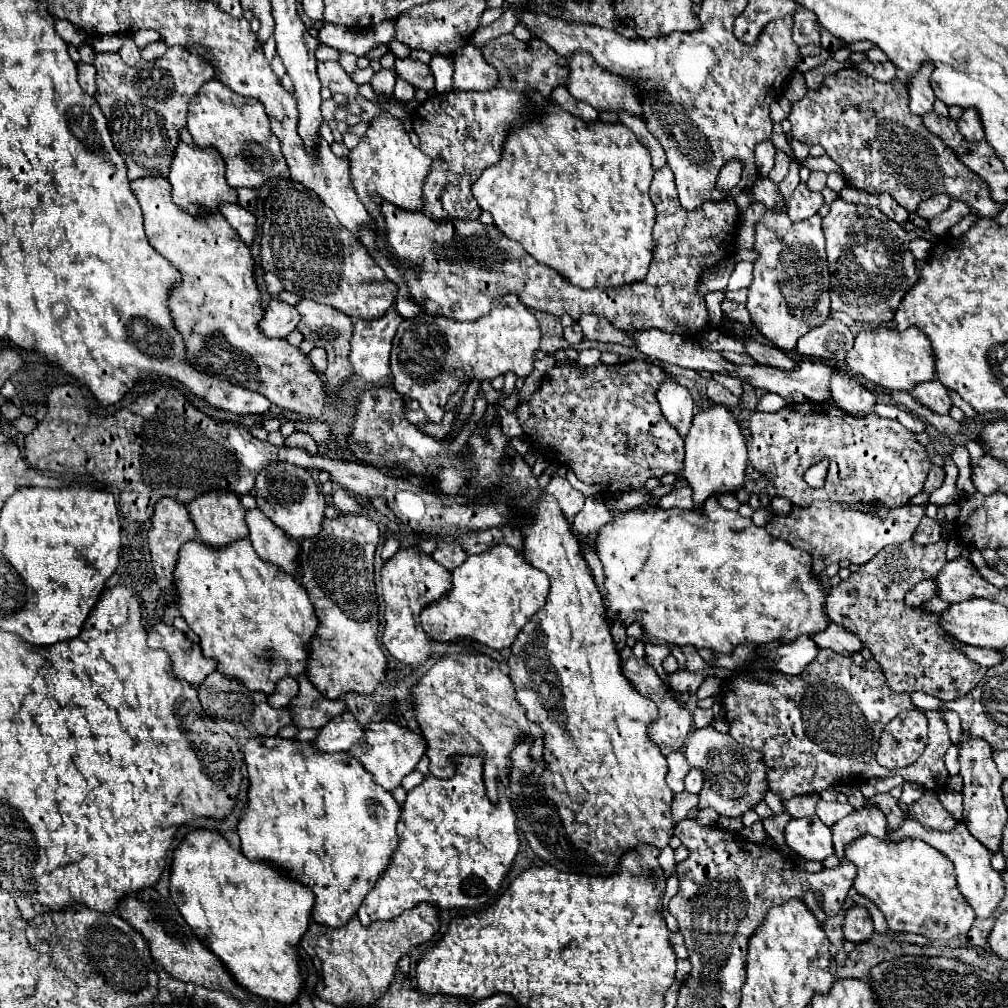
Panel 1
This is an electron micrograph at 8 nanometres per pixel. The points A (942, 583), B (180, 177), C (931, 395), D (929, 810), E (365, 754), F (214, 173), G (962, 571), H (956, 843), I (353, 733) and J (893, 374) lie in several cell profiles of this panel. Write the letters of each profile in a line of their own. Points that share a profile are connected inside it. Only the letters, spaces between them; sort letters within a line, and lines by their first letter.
A G
B F
C
D
E
H
I
J

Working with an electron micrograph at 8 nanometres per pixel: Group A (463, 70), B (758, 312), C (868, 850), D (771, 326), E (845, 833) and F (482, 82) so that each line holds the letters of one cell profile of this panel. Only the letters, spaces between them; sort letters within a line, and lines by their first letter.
A F
B D
C
E

